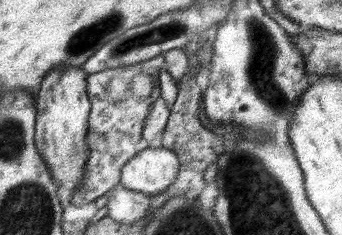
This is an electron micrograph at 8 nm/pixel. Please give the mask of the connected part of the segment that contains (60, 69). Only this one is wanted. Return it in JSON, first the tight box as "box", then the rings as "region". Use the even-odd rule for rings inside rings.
{"box":[35,65,91,193],"region":[[[58,65],[43,76],[35,103],[37,111],[35,145],[51,173],[51,179],[62,184],[75,185],[71,193],[77,191],[83,181],[83,170],[85,170],[89,150],[85,144],[91,109],[91,100],[87,95],[87,77],[88,73],[82,67],[71,68]]]}

